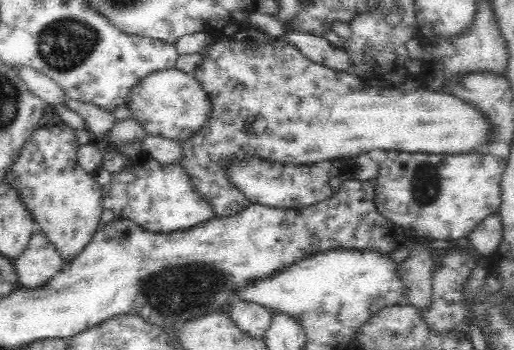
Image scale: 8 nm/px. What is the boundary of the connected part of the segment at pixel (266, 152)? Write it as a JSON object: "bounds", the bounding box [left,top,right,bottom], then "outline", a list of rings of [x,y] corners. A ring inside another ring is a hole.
{"bounds":[180,30,492,218],"outline":[[[258,30],[258,34],[242,34],[240,32],[234,33],[230,38],[224,36],[220,38],[218,42],[214,42],[210,48],[202,55],[202,60],[196,66],[193,75],[202,89],[208,94],[210,104],[210,114],[208,114],[208,120],[202,124],[202,128],[198,130],[196,134],[192,134],[190,138],[180,142],[180,164],[182,169],[188,175],[190,183],[194,185],[194,189],[198,191],[198,194],[202,196],[204,201],[208,202],[208,205],[212,207],[212,215],[214,218],[226,218],[237,215],[242,212],[248,205],[251,204],[250,200],[246,198],[243,192],[240,192],[239,188],[230,180],[228,176],[228,166],[230,164],[244,164],[245,160],[262,160],[273,162],[273,164],[280,164],[281,166],[306,166],[317,165],[324,161],[342,160],[342,158],[352,158],[355,156],[363,155],[370,152],[370,150],[386,150],[386,151],[400,151],[400,152],[434,152],[434,154],[460,154],[468,153],[472,148],[478,146],[478,144],[488,144],[488,138],[490,138],[490,130],[492,125],[488,123],[488,119],[484,115],[480,114],[480,111],[474,109],[473,104],[467,104],[463,102],[457,96],[447,93],[428,92],[428,90],[419,89],[417,92],[410,92],[406,94],[403,89],[389,88],[389,89],[377,89],[372,88],[370,85],[363,86],[362,80],[356,75],[351,75],[348,72],[332,70],[326,66],[314,63],[310,59],[306,59],[304,54],[300,53],[300,50],[296,49],[294,45],[290,45],[286,41],[285,36],[275,38],[267,34],[266,31]]]}

